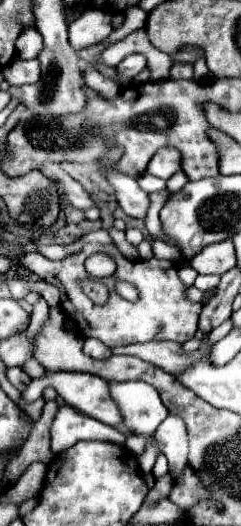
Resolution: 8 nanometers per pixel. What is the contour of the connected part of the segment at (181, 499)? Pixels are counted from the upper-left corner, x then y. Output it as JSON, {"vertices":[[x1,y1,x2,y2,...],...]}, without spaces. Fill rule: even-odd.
{"vertices":[[186,466,182,478,178,482,174,482,176,486,172,486,170,490,170,500,180,508,180,510,188,510,190,506,198,504,200,500,208,498,208,490,206,486,202,486,198,474]]}

